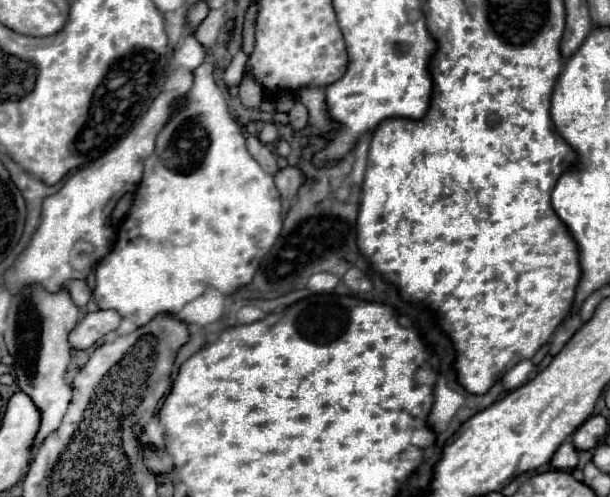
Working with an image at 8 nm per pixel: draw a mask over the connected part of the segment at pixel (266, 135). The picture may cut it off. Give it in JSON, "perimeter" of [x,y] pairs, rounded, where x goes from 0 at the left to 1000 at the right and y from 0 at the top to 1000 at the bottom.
{"perimeter":[[[436,245],[433,258],[430,258],[430,266],[423,270],[423,278],[426,278],[426,286],[433,286],[433,290],[446,290],[446,286],[452,286],[452,282],[459,278],[459,270],[456,270],[456,254],[452,254],[449,245]]]}

